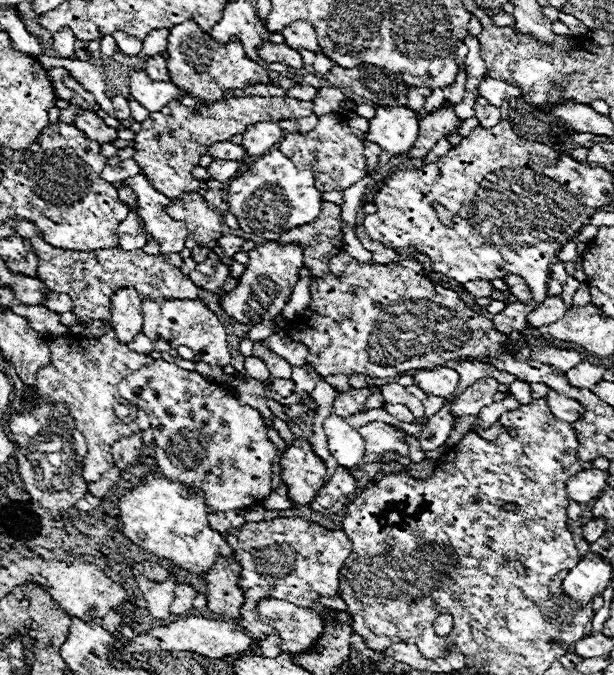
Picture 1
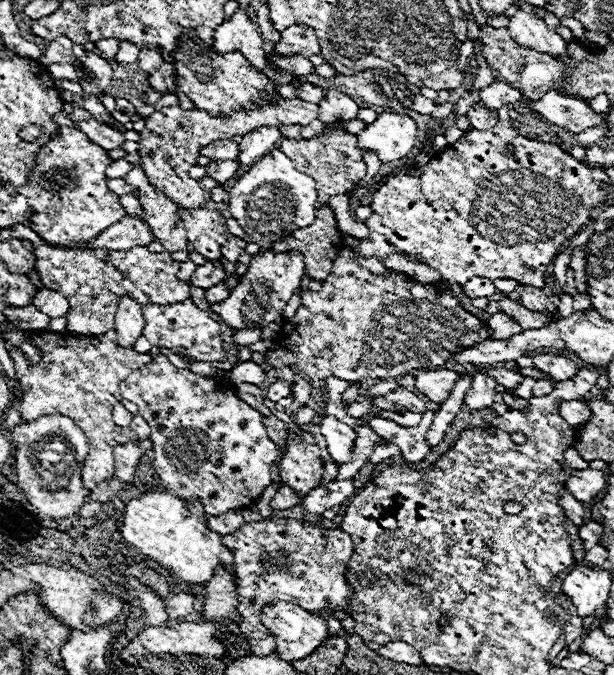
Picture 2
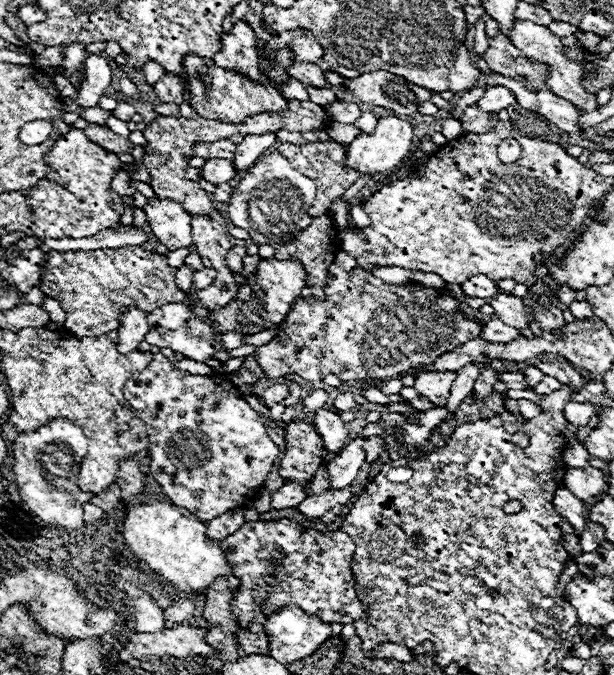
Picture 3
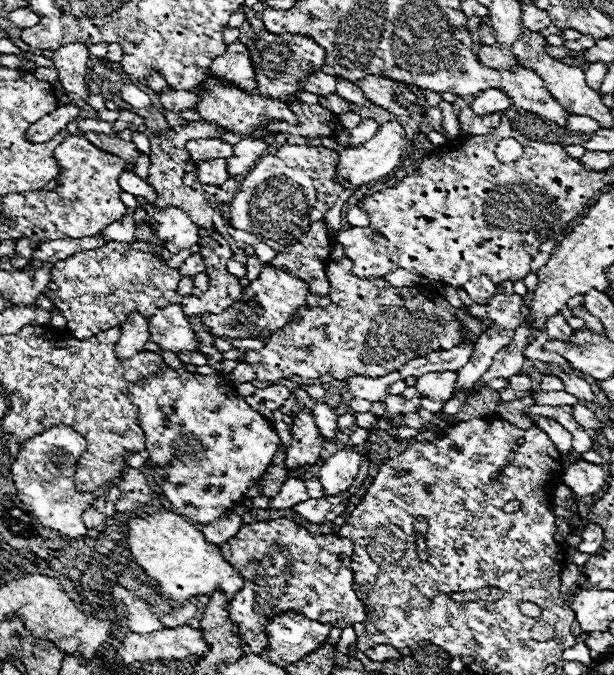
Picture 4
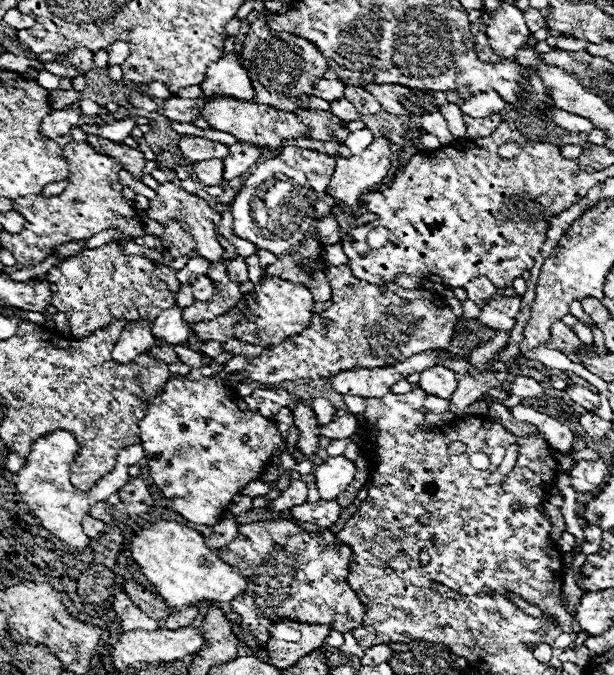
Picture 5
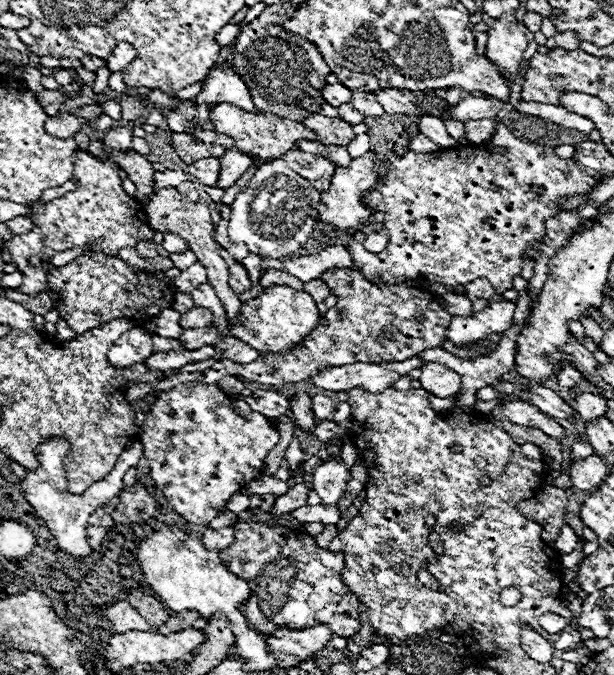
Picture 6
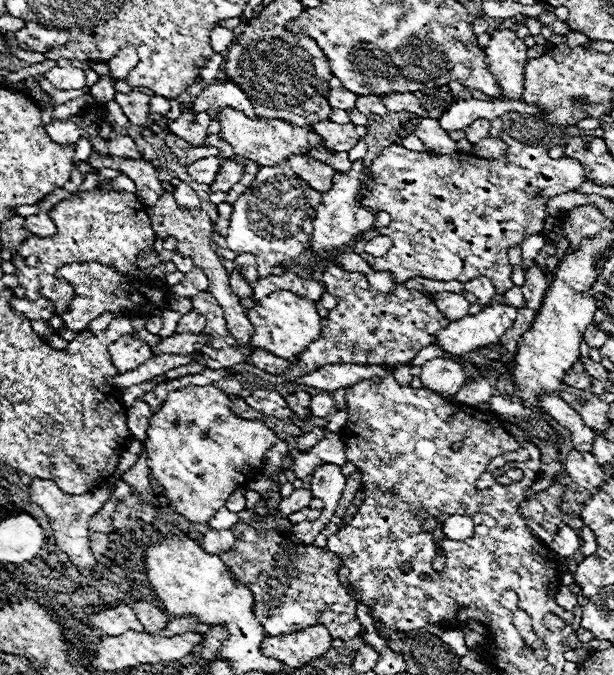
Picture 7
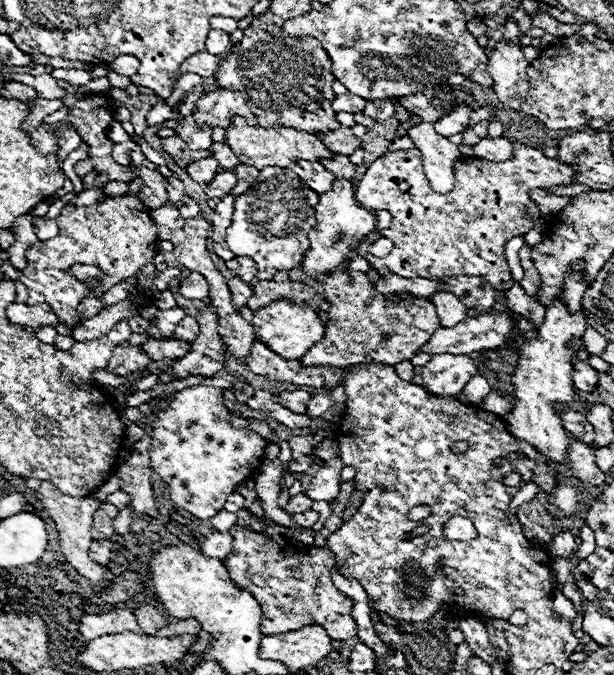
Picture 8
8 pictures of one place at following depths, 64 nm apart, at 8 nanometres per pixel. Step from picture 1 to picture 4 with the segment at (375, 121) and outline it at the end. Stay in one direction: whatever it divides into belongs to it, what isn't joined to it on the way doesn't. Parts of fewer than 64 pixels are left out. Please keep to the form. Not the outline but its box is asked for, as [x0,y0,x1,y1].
[336,122,406,186]

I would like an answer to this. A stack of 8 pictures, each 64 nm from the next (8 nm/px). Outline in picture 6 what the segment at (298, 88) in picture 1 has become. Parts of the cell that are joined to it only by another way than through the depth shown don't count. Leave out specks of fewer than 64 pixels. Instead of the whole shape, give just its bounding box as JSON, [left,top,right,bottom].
[338,102,364,124]

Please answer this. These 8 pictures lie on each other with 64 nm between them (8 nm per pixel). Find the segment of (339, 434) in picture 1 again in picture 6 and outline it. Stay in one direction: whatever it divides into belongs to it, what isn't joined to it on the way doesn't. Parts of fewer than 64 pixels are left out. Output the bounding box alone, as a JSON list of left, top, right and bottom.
[312,394,334,420]

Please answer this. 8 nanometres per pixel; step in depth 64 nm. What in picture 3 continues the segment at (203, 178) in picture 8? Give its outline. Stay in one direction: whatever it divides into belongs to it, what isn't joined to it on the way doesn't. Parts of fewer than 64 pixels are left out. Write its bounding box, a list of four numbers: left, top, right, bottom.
[202,158,236,184]

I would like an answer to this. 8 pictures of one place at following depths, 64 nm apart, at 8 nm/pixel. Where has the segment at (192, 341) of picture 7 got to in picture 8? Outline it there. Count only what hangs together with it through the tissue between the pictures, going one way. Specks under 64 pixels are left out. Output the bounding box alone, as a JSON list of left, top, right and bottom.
[142,340,192,360]

